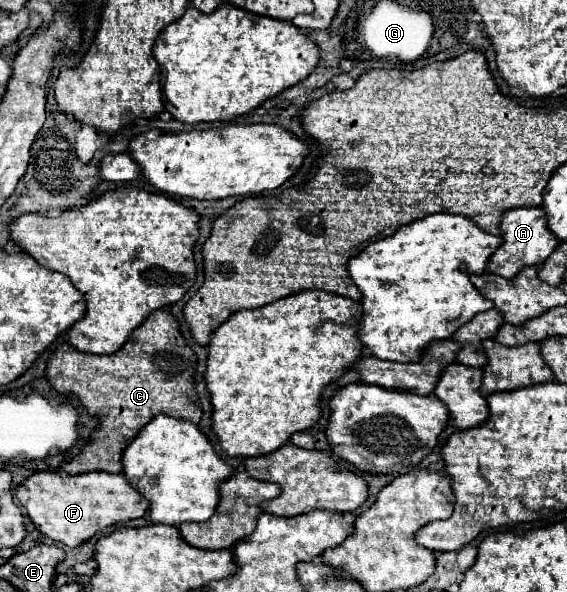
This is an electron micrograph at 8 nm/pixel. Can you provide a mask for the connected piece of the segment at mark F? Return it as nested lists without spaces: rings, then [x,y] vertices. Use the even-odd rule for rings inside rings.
[[[36,472],[18,486],[16,496],[42,534],[70,548],[80,546],[104,528],[142,518],[148,512],[148,500],[126,482],[124,474],[90,472],[82,476],[62,476],[58,472]]]

